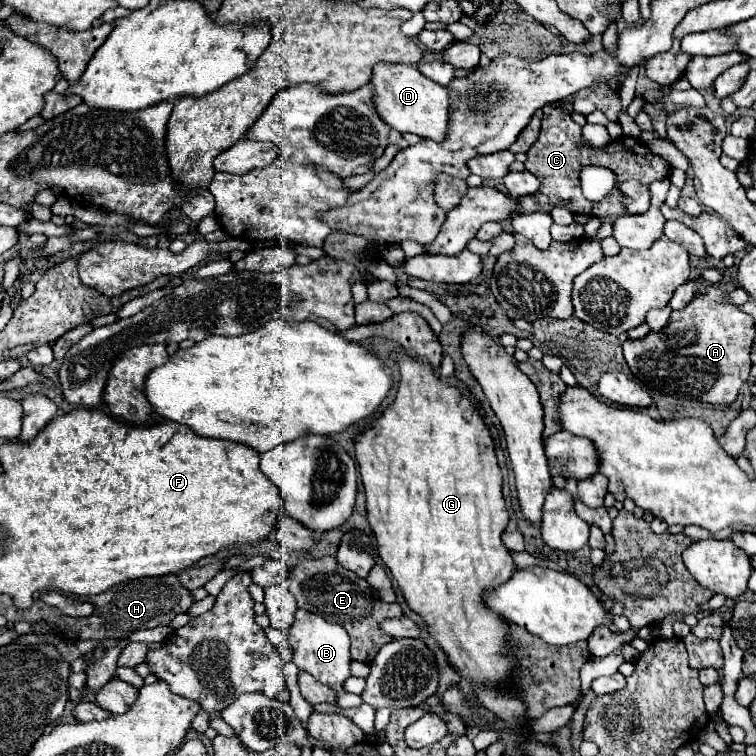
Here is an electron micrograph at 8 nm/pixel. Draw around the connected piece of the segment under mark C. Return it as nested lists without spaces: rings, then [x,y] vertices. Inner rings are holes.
[[[548,108],[542,118],[542,132],[538,142],[528,150],[528,160],[526,160],[526,170],[538,176],[540,188],[548,188],[552,196],[560,196],[560,200],[568,200],[568,210],[572,212],[584,212],[584,214],[594,214],[594,216],[610,216],[610,214],[624,214],[622,208],[622,196],[618,190],[614,190],[614,198],[608,198],[604,202],[586,202],[580,190],[580,170],[590,164],[590,150],[596,148],[578,148],[576,142],[580,140],[582,128],[570,118],[568,112],[562,108]]]

